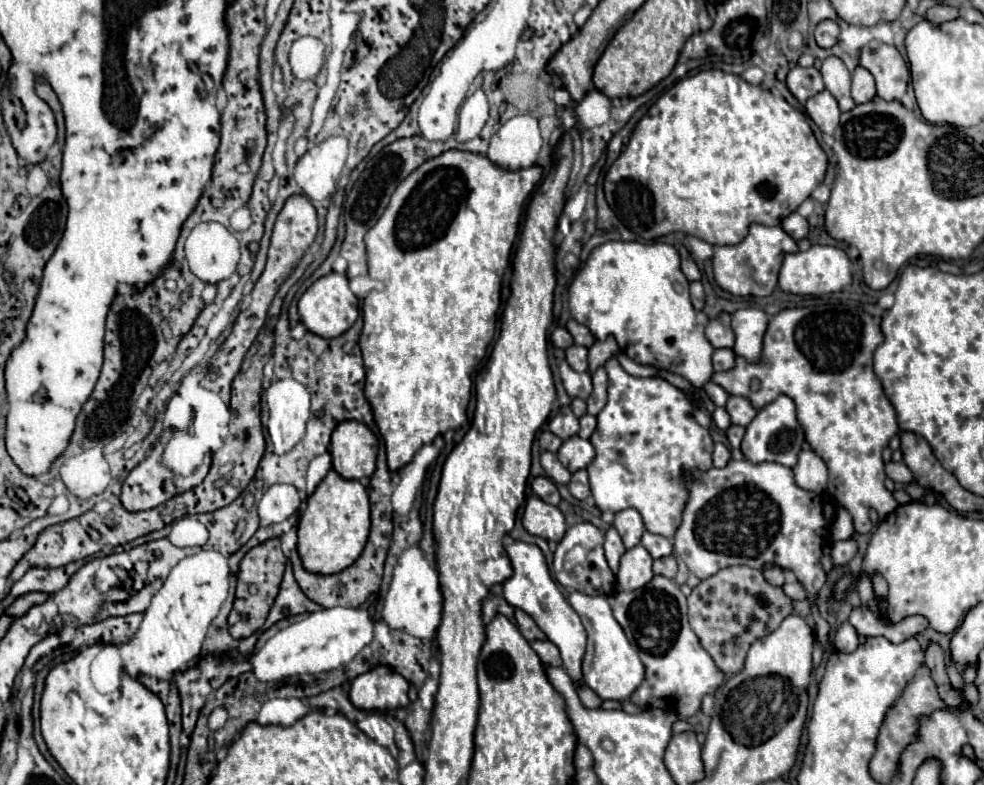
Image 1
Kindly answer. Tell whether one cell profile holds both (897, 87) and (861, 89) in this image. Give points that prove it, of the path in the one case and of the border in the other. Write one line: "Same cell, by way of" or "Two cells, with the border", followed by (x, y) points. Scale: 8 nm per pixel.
Two cells, with the border (859, 64), (862, 67), (865, 67), (868, 71), (870, 71), (870, 73), (872, 73), (872, 75), (874, 76), (877, 96)

